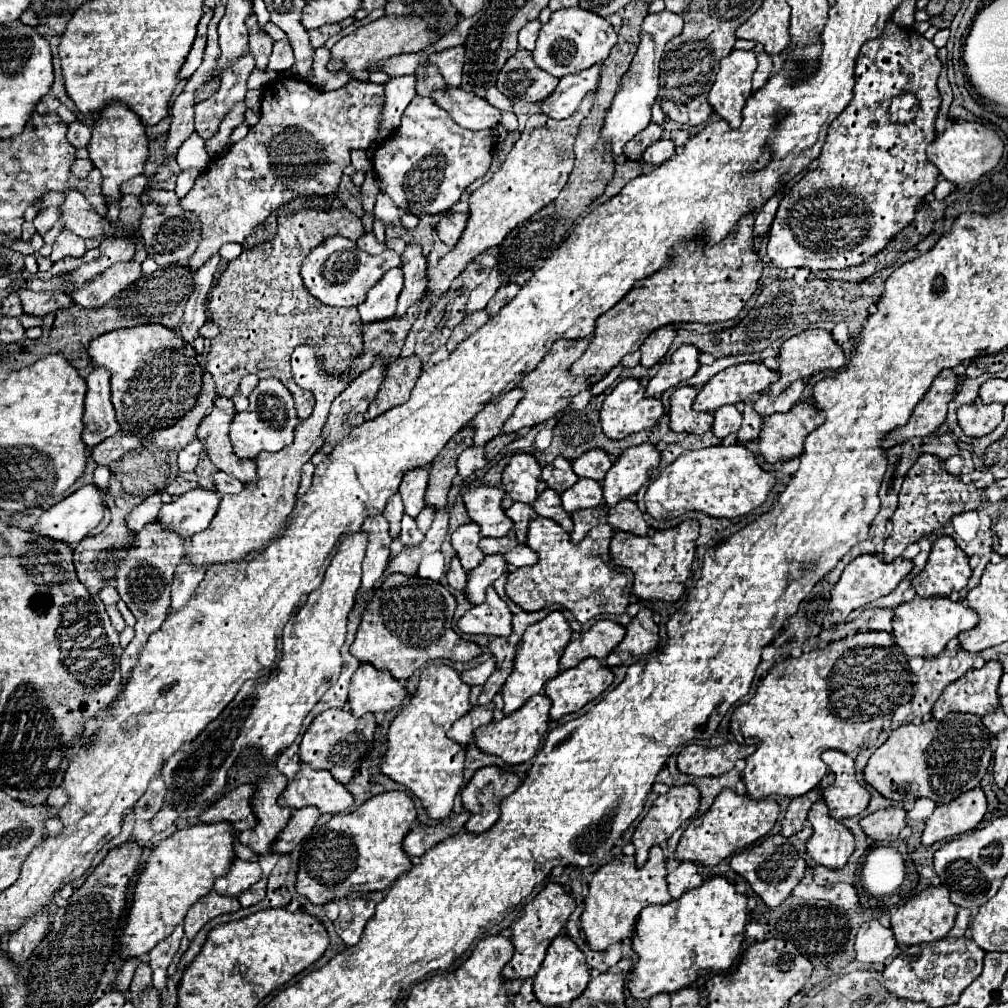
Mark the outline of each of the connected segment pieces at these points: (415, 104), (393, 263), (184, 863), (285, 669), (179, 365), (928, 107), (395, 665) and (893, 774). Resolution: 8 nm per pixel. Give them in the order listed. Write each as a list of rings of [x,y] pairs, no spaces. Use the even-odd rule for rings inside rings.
[[[414,96],[410,106],[402,116],[402,124],[390,134],[386,142],[382,142],[374,156],[374,170],[380,178],[380,190],[386,192],[394,204],[416,216],[424,214],[442,214],[450,210],[462,196],[462,192],[478,178],[482,178],[492,164],[492,130],[466,130],[460,128],[448,112],[442,112],[430,98]]]
[[[334,234],[334,236],[326,238],[320,246],[316,246],[306,256],[306,260],[300,268],[300,276],[302,276],[302,282],[304,282],[306,290],[310,292],[310,296],[320,300],[322,304],[342,308],[342,306],[362,304],[362,300],[366,300],[368,290],[378,280],[382,280],[382,276],[390,268],[396,268],[396,266],[400,266],[400,254],[396,254],[394,250],[384,250],[378,256],[370,256],[370,254],[362,252],[352,240]]]
[[[226,822],[194,824],[184,830],[176,830],[164,838],[146,860],[144,872],[136,880],[132,906],[126,916],[124,932],[120,936],[120,956],[136,958],[148,954],[158,942],[170,936],[170,932],[182,924],[186,910],[206,892],[218,876],[224,876],[234,858],[234,836]]]
[[[364,530],[348,534],[332,558],[322,584],[308,596],[306,606],[284,626],[284,652],[278,666],[264,678],[242,684],[226,710],[190,744],[184,744],[162,768],[168,786],[166,804],[186,810],[216,800],[226,786],[226,774],[246,748],[258,748],[266,760],[286,750],[298,736],[306,714],[336,684],[342,670],[340,648],[346,636],[348,612],[360,586],[362,560],[368,546]]]
[[[142,324],[134,328],[114,330],[94,338],[88,346],[92,366],[106,368],[110,372],[112,406],[116,420],[124,432],[142,432],[146,420],[148,428],[166,428],[186,414],[200,392],[202,368],[194,354],[194,348],[180,336],[160,324]],[[120,408],[128,408],[122,412]]]
[[[886,24],[880,38],[870,40],[862,46],[856,60],[854,96],[846,110],[828,128],[828,136],[818,158],[818,170],[808,170],[802,178],[798,178],[798,182],[788,188],[780,202],[768,240],[768,256],[774,266],[806,266],[810,270],[842,270],[860,266],[882,252],[898,232],[912,224],[918,204],[934,190],[938,178],[938,168],[926,158],[926,148],[936,138],[934,122],[942,102],[936,88],[942,62],[938,60],[936,52],[938,48],[914,28],[900,30],[894,24]],[[904,92],[914,94],[920,108],[910,122],[898,124],[890,120],[888,109],[891,99]]]
[[[390,574],[380,588],[374,590],[372,598],[366,602],[362,612],[362,620],[356,630],[356,638],[350,646],[350,654],[360,662],[372,664],[378,670],[388,670],[396,680],[408,680],[418,668],[428,664],[430,660],[450,660],[450,662],[468,662],[480,656],[480,648],[474,642],[464,640],[452,630],[452,618],[456,610],[454,596],[438,582],[422,580],[420,576],[404,576]]]
[[[946,714],[942,720],[930,720],[920,726],[916,724],[902,724],[898,726],[890,738],[870,756],[864,768],[864,782],[878,790],[884,798],[894,802],[902,800],[916,800],[916,798],[930,798],[936,804],[948,804],[960,794],[976,788],[986,774],[990,764],[990,738],[992,734],[984,728],[982,718],[974,714]]]

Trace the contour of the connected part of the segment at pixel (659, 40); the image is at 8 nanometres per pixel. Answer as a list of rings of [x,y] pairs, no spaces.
[[[662,10],[658,14],[648,14],[642,22],[640,28],[640,44],[638,50],[632,58],[630,68],[626,70],[624,78],[622,78],[622,88],[618,90],[612,108],[606,116],[604,128],[602,128],[602,138],[610,140],[612,146],[612,154],[620,156],[622,148],[628,140],[632,140],[638,132],[642,132],[652,118],[652,104],[658,96],[658,74],[660,74],[660,58],[664,52],[664,46],[682,32],[682,16],[674,14],[670,10]]]

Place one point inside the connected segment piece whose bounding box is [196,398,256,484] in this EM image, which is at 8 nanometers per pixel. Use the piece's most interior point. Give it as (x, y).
(213, 429)

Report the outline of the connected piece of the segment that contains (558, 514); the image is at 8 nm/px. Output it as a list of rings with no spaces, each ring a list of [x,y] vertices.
[[[546,488],[546,490],[538,496],[538,500],[534,502],[534,510],[536,510],[538,516],[550,518],[550,520],[554,520],[556,524],[560,524],[566,532],[572,532],[570,514],[562,508],[562,504],[560,504],[560,494],[558,494],[558,492]]]

